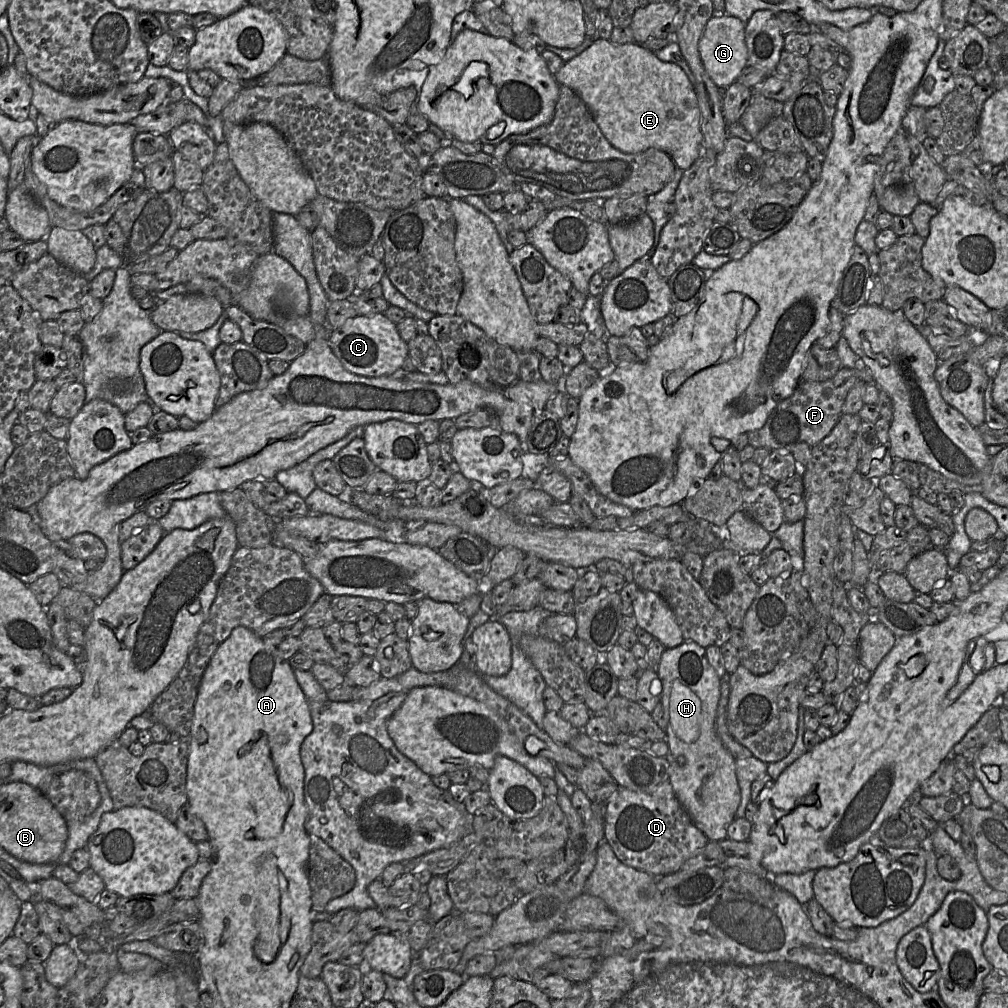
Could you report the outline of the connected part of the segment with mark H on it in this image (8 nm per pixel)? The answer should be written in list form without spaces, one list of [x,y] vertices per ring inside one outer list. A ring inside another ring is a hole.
[[[693,641],[666,649],[656,671],[661,682],[660,703],[667,726],[666,742],[670,755],[666,758],[670,765],[669,782],[682,808],[693,824],[701,830],[709,841],[727,839],[727,829],[736,818],[741,802],[741,791],[736,777],[735,758],[725,748],[716,731],[716,715],[721,696],[721,678],[707,660],[705,648]]]

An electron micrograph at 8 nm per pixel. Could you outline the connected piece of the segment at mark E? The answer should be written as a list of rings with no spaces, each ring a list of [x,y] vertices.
[[[595,39],[581,54],[566,61],[554,75],[559,85],[576,92],[586,104],[594,121],[608,142],[617,150],[635,154],[649,148],[667,153],[677,168],[685,171],[698,158],[702,142],[701,113],[694,86],[676,64],[659,60],[641,44],[617,44],[609,39]]]

